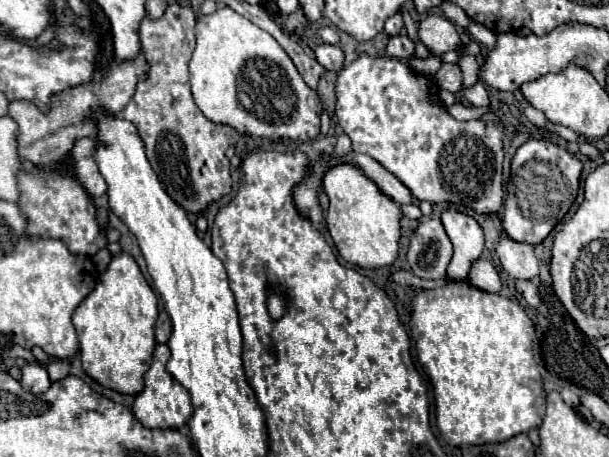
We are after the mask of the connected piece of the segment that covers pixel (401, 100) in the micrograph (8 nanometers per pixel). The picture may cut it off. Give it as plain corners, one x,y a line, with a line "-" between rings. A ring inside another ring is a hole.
361,54
337,76
337,120
353,142
353,152
367,154
397,176
415,198
467,206
481,214
497,214
505,196
503,132
495,122
457,122
435,100
437,86
427,76
415,76
401,60

